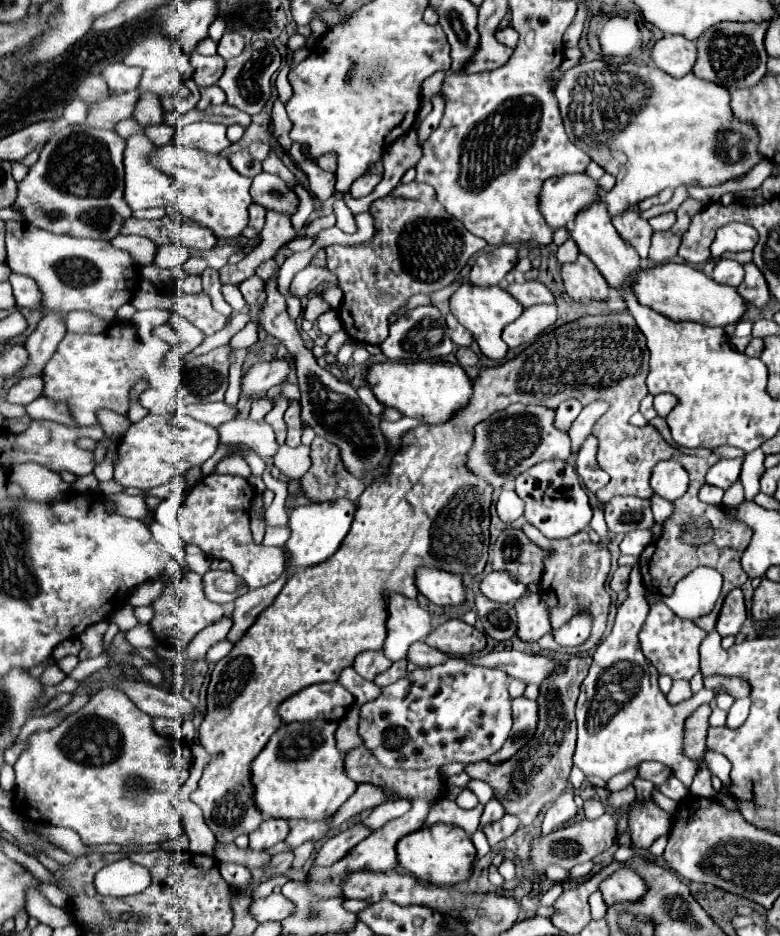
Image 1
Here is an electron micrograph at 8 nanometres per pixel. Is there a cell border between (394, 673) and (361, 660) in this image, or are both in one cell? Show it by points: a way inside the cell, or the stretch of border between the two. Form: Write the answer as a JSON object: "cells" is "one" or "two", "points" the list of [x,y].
{"cells":"two","points":[[374,682],[377,676],[380,676],[382,673],[384,673],[384,671],[387,671],[393,665],[393,662]]}

